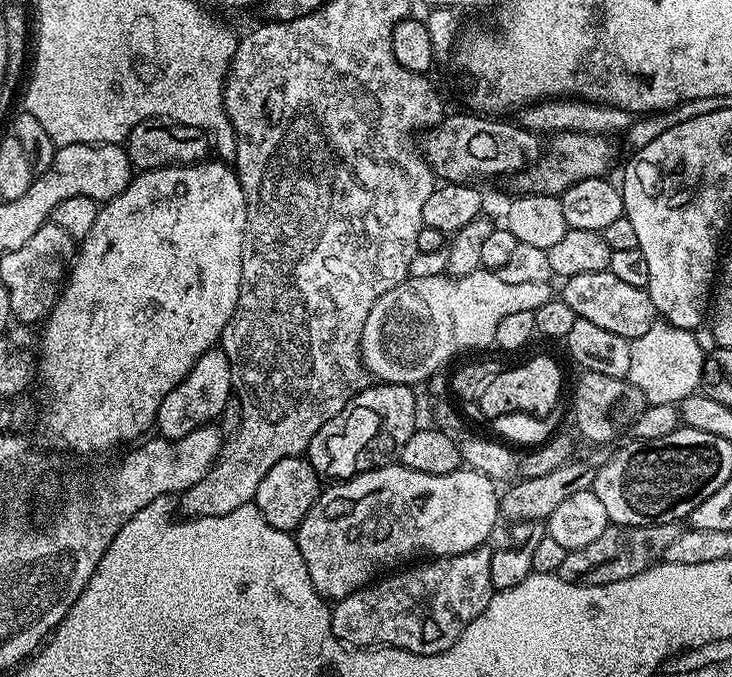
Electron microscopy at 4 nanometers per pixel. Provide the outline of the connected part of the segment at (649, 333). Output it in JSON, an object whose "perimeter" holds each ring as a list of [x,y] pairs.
{"perimeter":[[[657,322],[630,346],[630,370],[627,380],[643,394],[648,404],[679,405],[701,387],[706,348],[700,345],[697,333],[667,322]]]}

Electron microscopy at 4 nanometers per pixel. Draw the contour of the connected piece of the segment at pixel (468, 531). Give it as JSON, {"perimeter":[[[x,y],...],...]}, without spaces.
{"perimeter":[[[393,462],[383,468],[360,472],[328,487],[321,491],[294,535],[298,550],[302,550],[306,570],[310,570],[310,582],[329,602],[346,598],[351,592],[373,583],[381,574],[391,573],[417,558],[460,556],[481,547],[487,541],[484,539],[495,530],[500,516],[497,485],[486,474],[467,466],[461,466],[450,474],[422,474]]]}

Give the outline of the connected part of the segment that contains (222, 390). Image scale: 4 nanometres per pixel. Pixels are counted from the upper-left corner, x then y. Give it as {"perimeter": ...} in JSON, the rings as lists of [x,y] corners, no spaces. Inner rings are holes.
{"perimeter":[[[215,348],[207,351],[191,368],[190,374],[182,383],[162,400],[154,425],[159,430],[157,433],[165,440],[177,440],[190,434],[192,430],[219,419],[233,390],[232,367],[224,350]]]}

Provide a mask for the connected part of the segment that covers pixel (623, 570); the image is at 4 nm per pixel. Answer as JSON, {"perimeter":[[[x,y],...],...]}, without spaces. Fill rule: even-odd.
{"perimeter":[[[609,523],[608,528],[602,530],[602,535],[594,538],[594,542],[568,552],[558,574],[571,584],[609,584],[634,578],[634,574],[642,574],[657,563],[680,532],[676,524],[626,526]]]}

